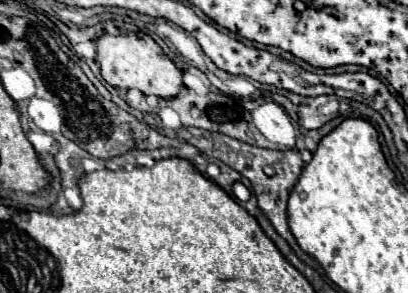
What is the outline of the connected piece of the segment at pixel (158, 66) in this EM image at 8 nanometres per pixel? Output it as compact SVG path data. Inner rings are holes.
M133 32L127 36L103 34L95 40L97 44L97 62L107 84L129 90L137 88L143 94L153 94L157 98L175 98L183 86L183 72L173 64L173 60L163 52L163 48L147 34Z

